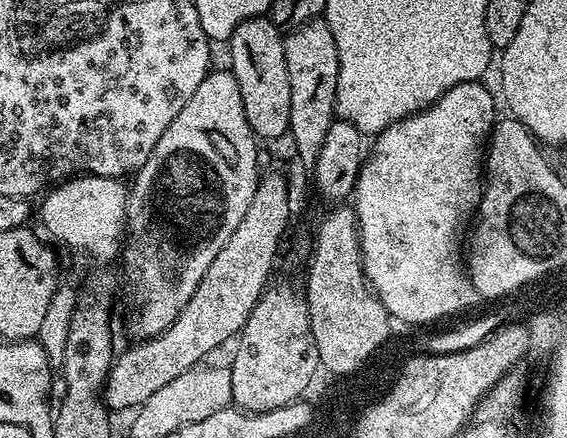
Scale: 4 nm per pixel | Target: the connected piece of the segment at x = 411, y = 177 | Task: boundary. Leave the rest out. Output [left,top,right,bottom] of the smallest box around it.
[354,81,498,323]

